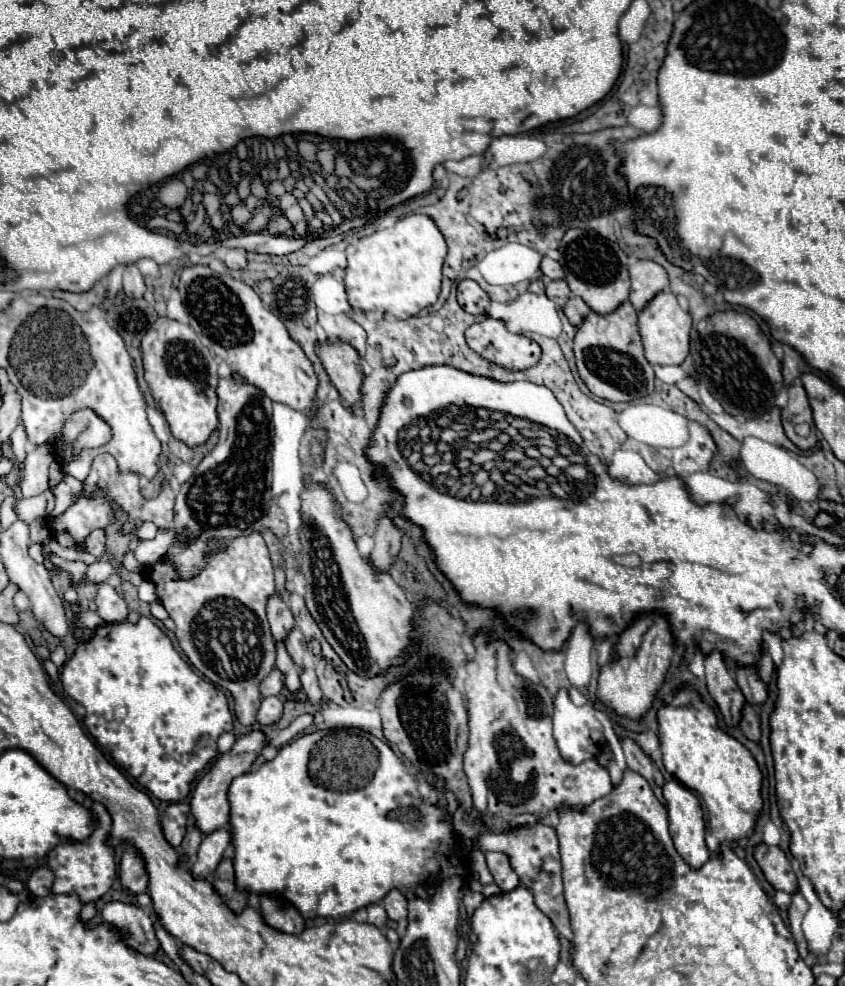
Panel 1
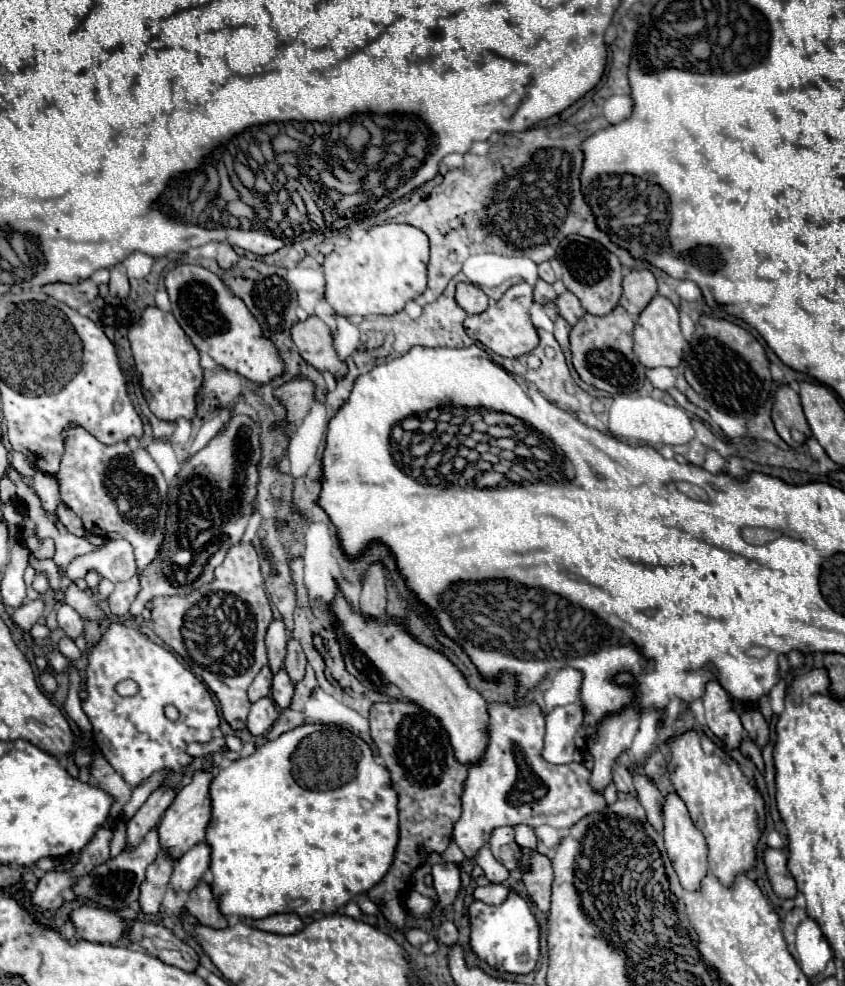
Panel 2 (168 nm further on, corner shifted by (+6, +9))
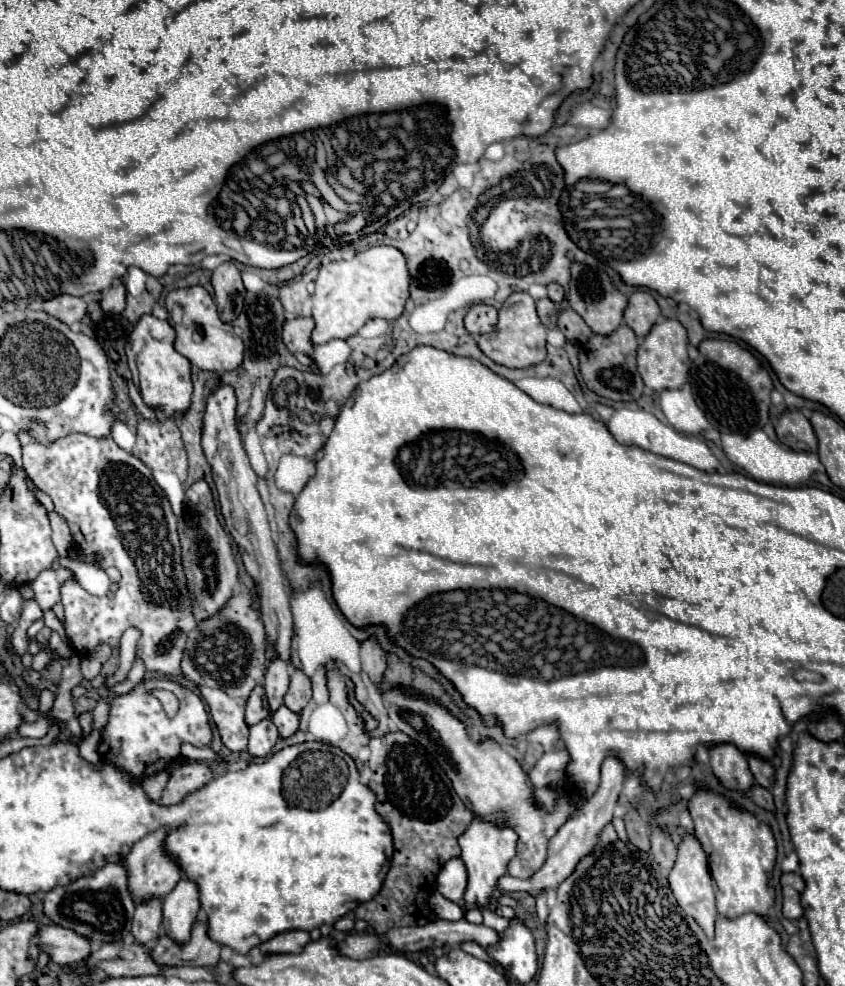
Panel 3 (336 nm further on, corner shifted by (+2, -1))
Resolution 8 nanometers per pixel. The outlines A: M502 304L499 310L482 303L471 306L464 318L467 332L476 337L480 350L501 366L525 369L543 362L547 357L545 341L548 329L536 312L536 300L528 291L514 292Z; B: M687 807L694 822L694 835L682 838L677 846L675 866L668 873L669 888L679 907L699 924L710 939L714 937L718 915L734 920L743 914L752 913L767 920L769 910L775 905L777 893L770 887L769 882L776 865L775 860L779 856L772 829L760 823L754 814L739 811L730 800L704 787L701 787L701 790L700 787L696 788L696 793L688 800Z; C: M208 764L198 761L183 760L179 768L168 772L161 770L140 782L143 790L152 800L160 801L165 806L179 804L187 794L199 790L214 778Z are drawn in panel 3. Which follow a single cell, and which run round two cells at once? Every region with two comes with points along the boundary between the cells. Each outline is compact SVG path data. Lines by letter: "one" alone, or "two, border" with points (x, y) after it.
A: two, border (498, 310), (495, 328), (489, 333), (475, 336)
B: two, border (694, 835), (706, 856), (708, 870), (715, 889), (715, 909), (718, 914)
C: two, border (170, 772), (168, 780), (162, 789), (160, 800)

